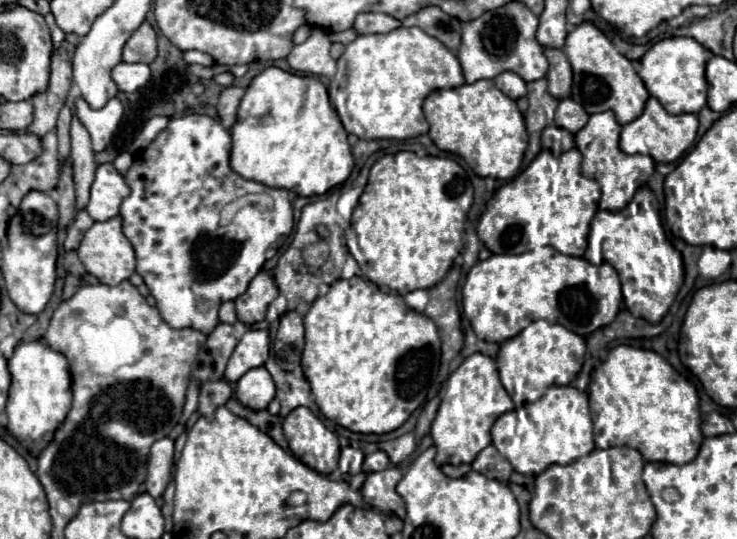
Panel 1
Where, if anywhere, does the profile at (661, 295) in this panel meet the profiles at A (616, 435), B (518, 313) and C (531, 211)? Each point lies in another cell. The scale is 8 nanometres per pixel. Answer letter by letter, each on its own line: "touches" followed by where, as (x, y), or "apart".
A: apart
B: touches (614, 270)
C: touches (588, 233)

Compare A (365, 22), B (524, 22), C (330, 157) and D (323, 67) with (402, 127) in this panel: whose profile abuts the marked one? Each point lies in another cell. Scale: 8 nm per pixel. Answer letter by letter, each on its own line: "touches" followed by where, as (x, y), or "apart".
A: touches (379, 33)
B: touches (460, 66)
C: touches (335, 109)
D: touches (335, 70)

